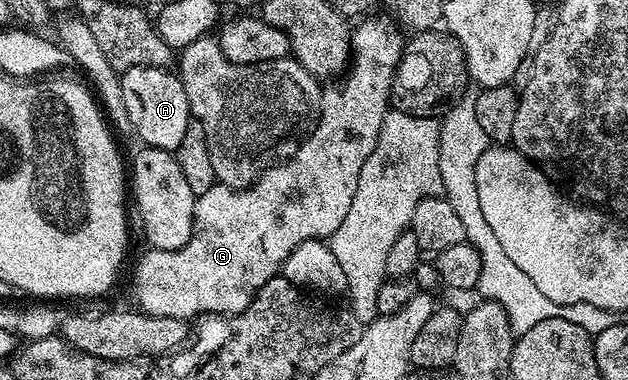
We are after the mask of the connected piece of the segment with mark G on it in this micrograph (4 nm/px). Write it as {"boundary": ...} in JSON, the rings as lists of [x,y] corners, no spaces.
{"boundary":[[[367,16],[353,26],[350,35],[352,60],[348,66],[350,77],[343,76],[327,84],[330,85],[327,89],[325,86],[320,97],[318,130],[283,165],[271,164],[248,188],[230,189],[215,183],[208,191],[197,194],[194,235],[187,245],[176,251],[145,250],[146,254],[134,269],[134,297],[141,312],[186,319],[243,313],[258,296],[260,287],[264,287],[268,279],[279,276],[282,264],[288,255],[292,255],[292,251],[296,251],[296,247],[300,247],[300,243],[329,239],[333,235],[348,214],[361,167],[376,147],[381,124],[391,108],[394,72],[398,70],[398,60],[402,58],[404,48],[404,37],[401,37],[403,34],[399,26],[389,16],[374,16]]]}

